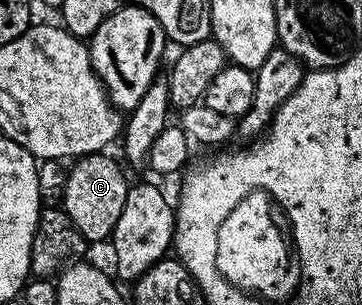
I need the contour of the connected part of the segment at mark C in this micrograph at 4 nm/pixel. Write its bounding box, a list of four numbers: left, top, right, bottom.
[61,152,130,243]

